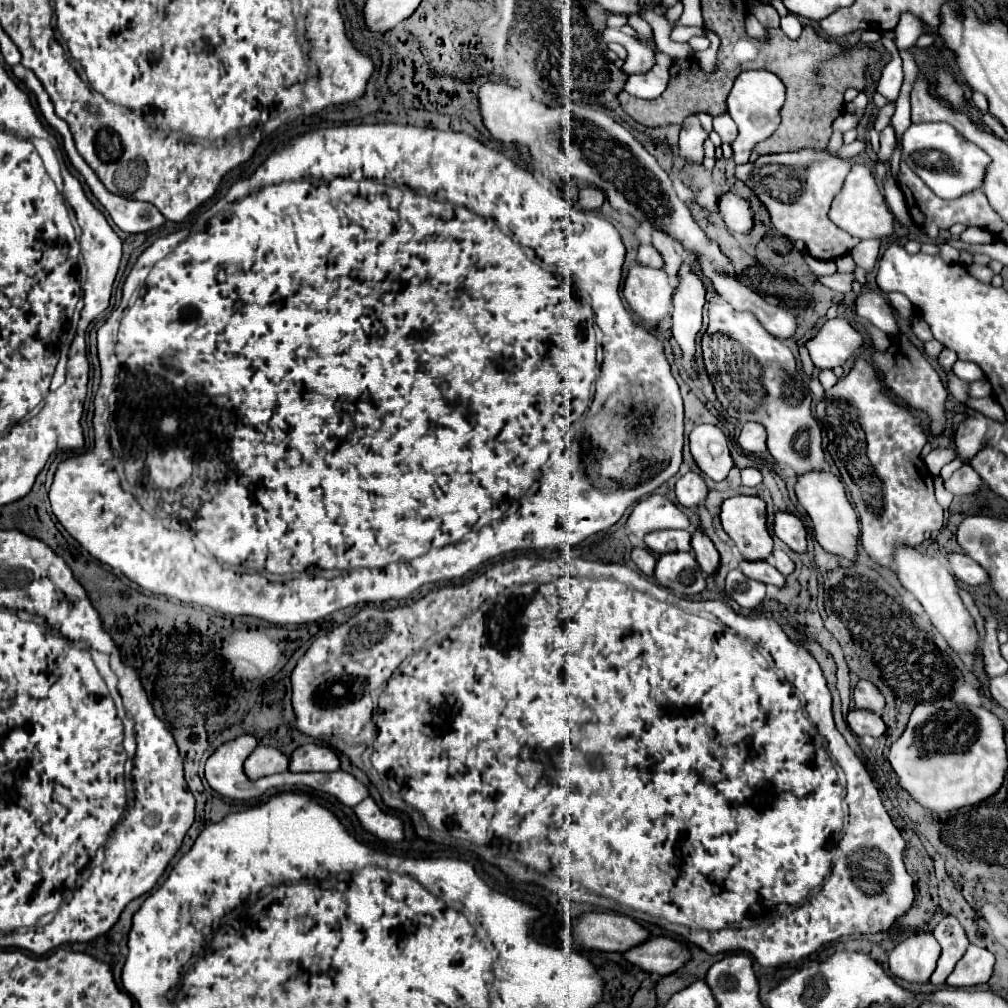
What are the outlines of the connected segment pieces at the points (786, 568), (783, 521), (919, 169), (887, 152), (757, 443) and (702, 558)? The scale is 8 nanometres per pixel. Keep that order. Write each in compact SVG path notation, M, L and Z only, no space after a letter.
M775 546L773 550L773 558L775 558L775 568L783 574L783 576L789 576L793 570L795 570L795 564L793 560L785 554L785 550L781 550L779 546Z
M787 512L775 514L775 534L783 540L793 552L807 552L807 532L801 520Z
M923 122L911 124L903 134L903 162L919 174L919 178L945 200L957 200L969 192L983 190L985 166L989 166L989 156L965 140L947 122Z
M883 130L883 132L881 132L881 152L879 152L879 158L881 158L883 162L887 162L887 160L893 156L895 146L897 146L895 132L893 132L893 130Z
M747 422L747 424L743 426L737 442L739 442L739 446L741 446L743 450L747 450L747 452L763 454L763 452L767 452L765 438L767 438L767 434L765 434L765 428L763 428L761 424L757 424L757 422Z
M695 530L691 534L691 548L695 552L695 558L701 566L701 570L705 574L715 574L719 568L719 552L715 550L713 542L701 530Z

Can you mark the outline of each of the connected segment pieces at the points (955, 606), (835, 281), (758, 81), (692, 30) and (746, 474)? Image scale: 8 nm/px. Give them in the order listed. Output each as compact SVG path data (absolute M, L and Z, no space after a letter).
M901 548L895 554L895 572L903 588L907 588L925 608L929 614L933 626L943 634L947 644L961 654L975 656L979 650L979 632L975 628L975 620L969 614L969 610L963 606L959 594L957 594L957 584L955 578L949 572L947 564L941 564L937 558L929 558L915 548Z
M833 274L833 276L823 276L823 278L819 278L819 282L821 284L825 284L825 286L829 286L831 290L837 290L837 292L841 292L841 294L847 294L847 292L851 292L851 282L855 280L855 274Z
M747 70L735 78L735 84L733 84L729 98L727 98L727 112L731 114L731 118L735 120L735 124L739 128L739 136L731 144L733 146L733 160L737 164L749 162L751 150L777 130L777 126L781 122L779 110L781 110L783 102L785 102L785 86L773 72Z
M675 27L671 31L671 39L676 42L687 42L693 36L703 36L705 31L703 27Z
M743 468L741 480L745 486L757 486L757 484L761 484L761 472L757 468Z

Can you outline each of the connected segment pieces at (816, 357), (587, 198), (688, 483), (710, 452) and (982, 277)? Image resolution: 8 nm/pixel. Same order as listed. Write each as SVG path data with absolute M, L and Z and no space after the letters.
M833 318L813 340L807 342L807 348L815 368L825 370L843 366L847 358L863 346L863 342L865 336L857 332L845 318Z
M589 186L589 188L583 188L579 192L579 206L583 210L597 210L601 208L601 204L605 202L605 192L595 188L595 186Z
M687 472L685 476L681 476L677 480L675 492L677 492L679 504L683 504L685 508L693 508L693 506L699 506L705 500L707 484L705 484L705 480L699 474Z
M713 424L695 426L693 432L689 434L689 448L703 474L707 474L715 482L727 478L729 470L733 468L733 458L729 454L727 438L717 426Z
M971 264L967 270L969 270L969 274L971 274L973 278L977 278L977 280L979 280L979 282L983 282L983 284L989 284L989 282L991 282L991 278L995 276L995 272L993 272L991 268L987 268L987 266Z

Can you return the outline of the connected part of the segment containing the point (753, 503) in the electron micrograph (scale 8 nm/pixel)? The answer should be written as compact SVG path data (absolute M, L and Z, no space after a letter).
M733 496L723 502L721 524L745 560L767 560L773 538L767 530L767 506L759 496Z

